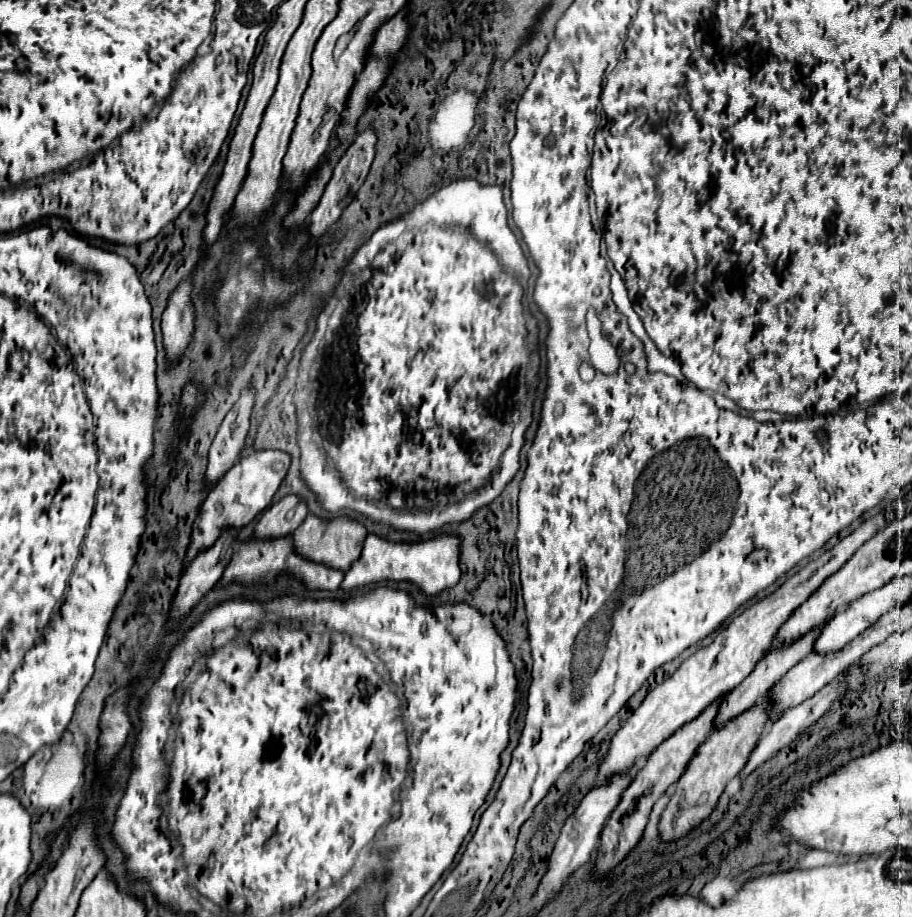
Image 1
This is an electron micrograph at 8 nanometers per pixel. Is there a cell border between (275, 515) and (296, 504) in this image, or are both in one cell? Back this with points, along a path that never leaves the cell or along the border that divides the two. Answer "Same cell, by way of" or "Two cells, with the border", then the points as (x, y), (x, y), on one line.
Same cell, by way of (285, 509)

